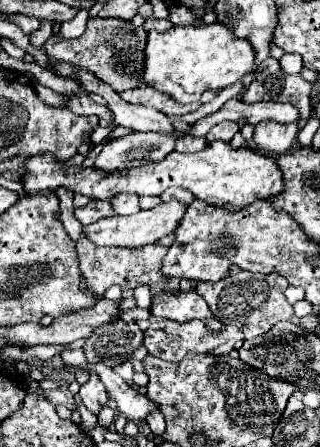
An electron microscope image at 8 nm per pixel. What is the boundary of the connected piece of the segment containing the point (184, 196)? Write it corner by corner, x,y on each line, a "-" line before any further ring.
171,187
171,189
167,189
167,191
161,195
161,201
171,201
171,199
177,199
177,201
181,201
181,203
189,205
189,203
191,203
195,197
193,197
189,191
185,191
185,189

